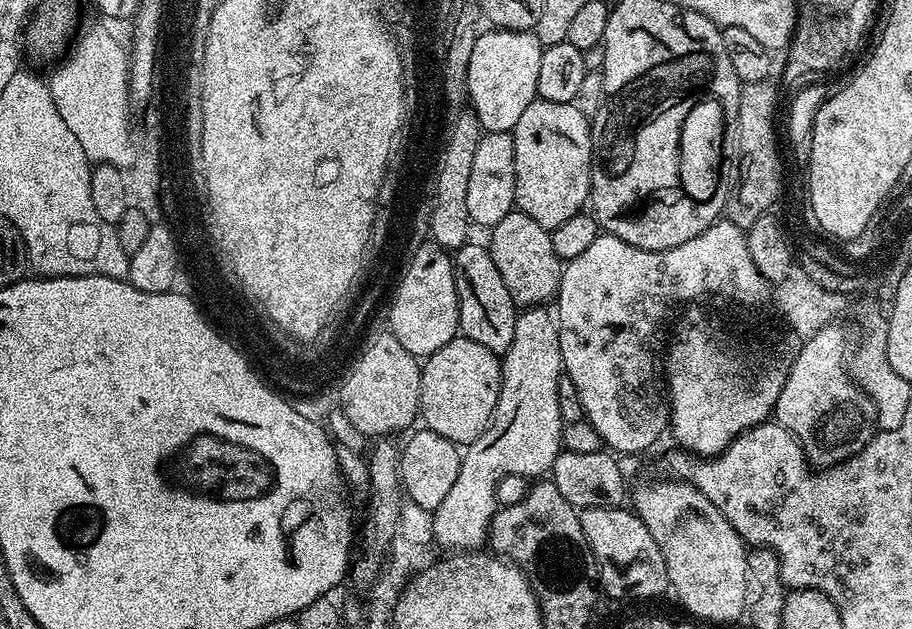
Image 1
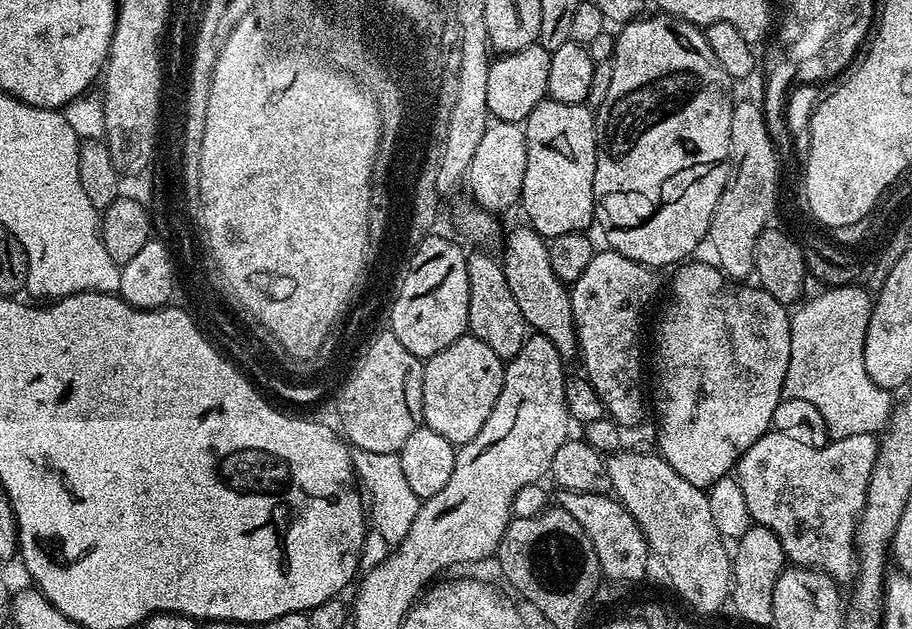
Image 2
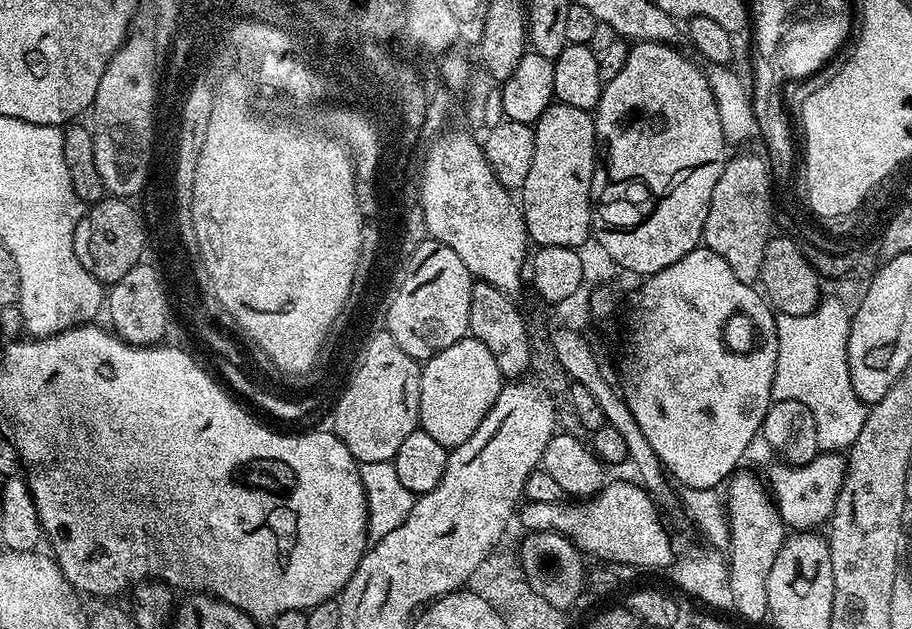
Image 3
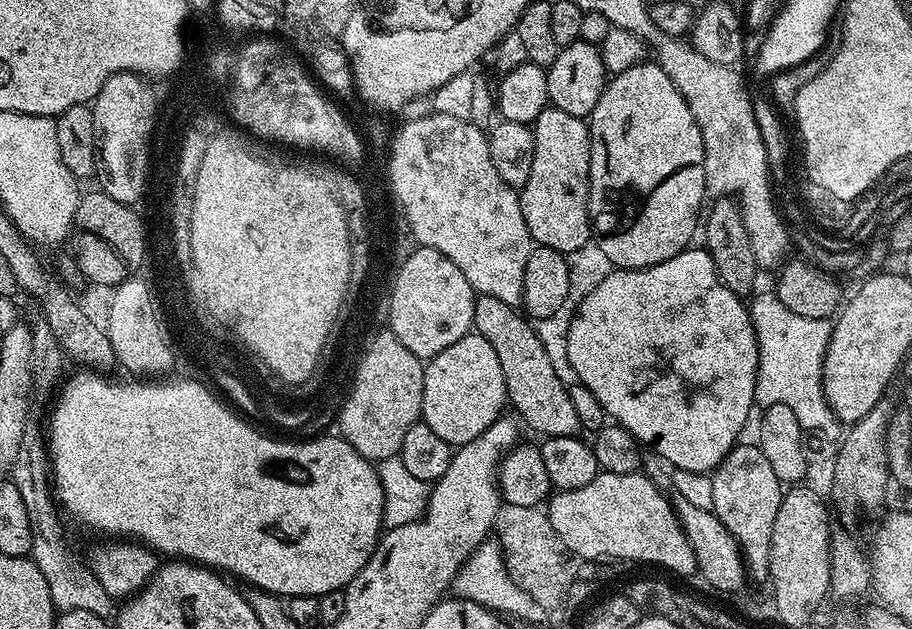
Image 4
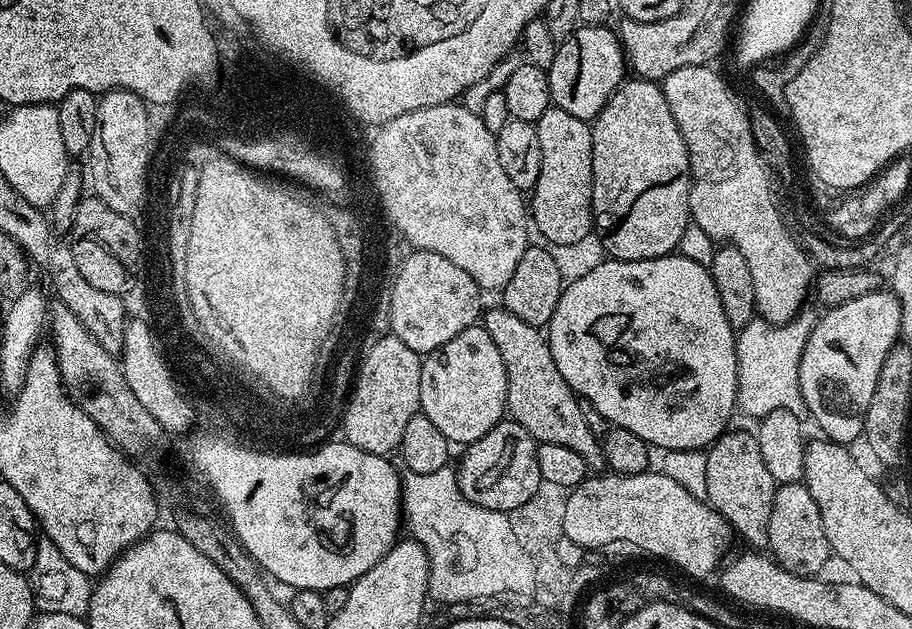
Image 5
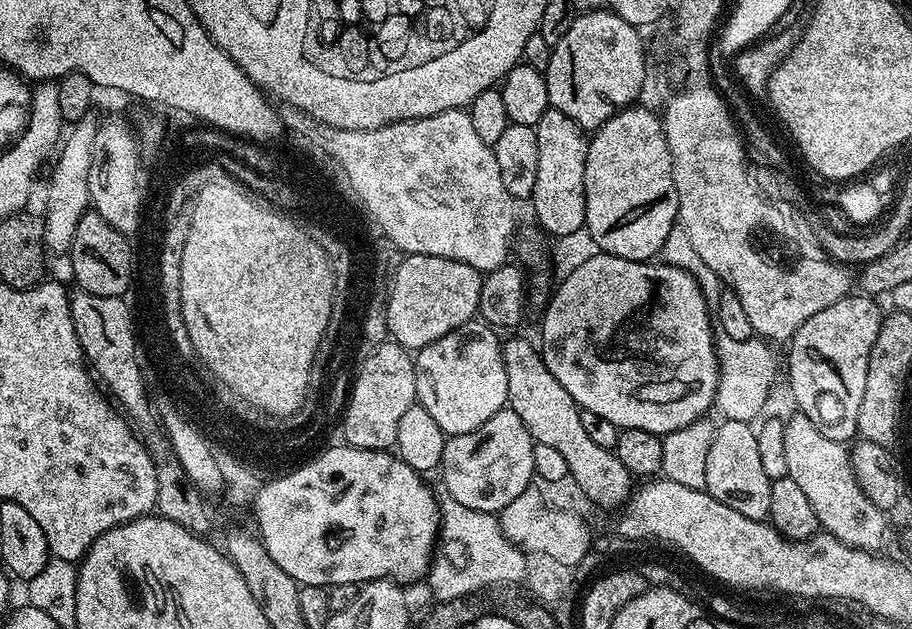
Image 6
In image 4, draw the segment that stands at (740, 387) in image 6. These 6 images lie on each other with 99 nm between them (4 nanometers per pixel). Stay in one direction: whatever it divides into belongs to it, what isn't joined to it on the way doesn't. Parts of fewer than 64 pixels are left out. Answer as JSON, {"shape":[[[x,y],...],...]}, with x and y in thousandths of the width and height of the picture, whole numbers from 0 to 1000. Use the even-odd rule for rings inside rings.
{"shape":[[[844,461],[833,466],[826,479],[823,475],[821,496],[832,553],[829,642],[837,650],[849,644],[865,645],[885,688],[899,687],[910,693],[919,684],[919,690],[921,672],[908,645],[902,610],[905,556],[912,531],[911,510],[872,499]]]}

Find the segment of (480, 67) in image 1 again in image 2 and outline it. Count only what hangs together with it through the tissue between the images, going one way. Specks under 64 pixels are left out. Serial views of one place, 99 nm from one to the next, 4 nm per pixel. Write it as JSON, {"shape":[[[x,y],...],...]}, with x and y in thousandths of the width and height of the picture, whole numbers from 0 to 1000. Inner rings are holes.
{"shape":[[[591,67],[577,73],[576,78],[557,87],[545,87],[536,100],[533,118],[533,169],[539,191],[554,191],[569,197],[579,189],[579,184],[601,153],[601,132],[603,130],[603,92],[605,84],[600,83]]]}

